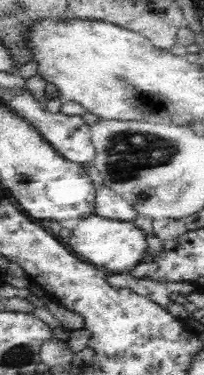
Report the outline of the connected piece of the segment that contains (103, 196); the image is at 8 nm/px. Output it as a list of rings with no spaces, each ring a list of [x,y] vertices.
[[[100,185],[95,187],[95,200],[92,214],[108,219],[118,219],[120,221],[133,221],[135,211],[132,206],[116,193],[116,190]]]

